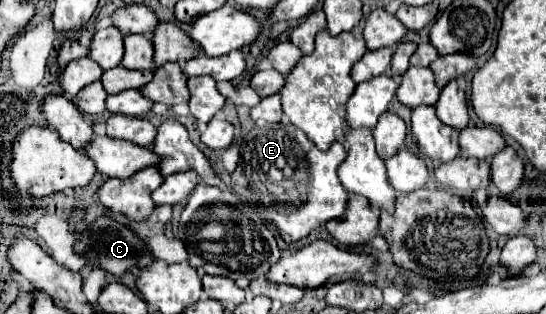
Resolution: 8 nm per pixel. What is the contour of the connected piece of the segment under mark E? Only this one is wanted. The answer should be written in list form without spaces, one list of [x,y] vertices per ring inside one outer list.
[[[274,123],[260,127],[250,141],[240,143],[240,161],[230,175],[232,189],[246,205],[280,205],[286,219],[276,219],[280,237],[286,243],[296,243],[314,231],[322,221],[344,215],[348,195],[338,181],[336,169],[346,159],[346,149],[334,141],[328,151],[320,151],[294,125]]]

